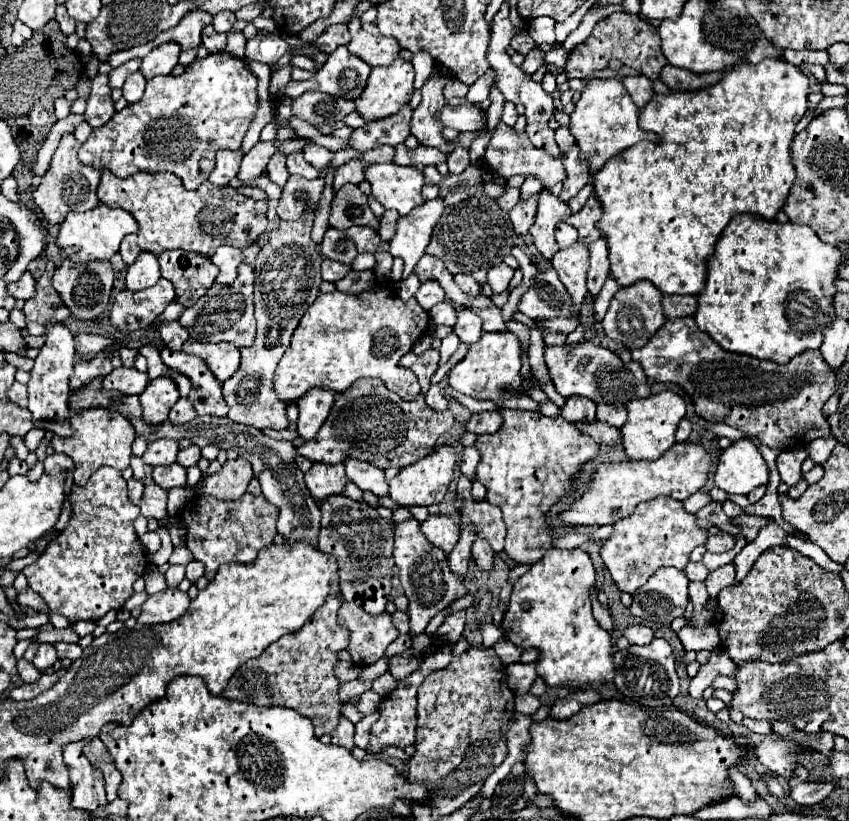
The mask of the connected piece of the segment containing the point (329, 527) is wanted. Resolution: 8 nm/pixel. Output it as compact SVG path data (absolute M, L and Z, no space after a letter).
M364 493L364 501L358 503L350 501L348 497L334 495L320 505L322 529L318 549L338 561L342 599L358 603L370 615L378 615L384 613L392 591L394 527L378 515L376 509L380 507L380 503L374 493Z

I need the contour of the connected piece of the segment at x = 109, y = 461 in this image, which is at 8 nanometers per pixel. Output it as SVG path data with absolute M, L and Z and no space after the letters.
M96 407L96 409L86 409L80 415L72 417L70 423L72 423L72 435L68 439L54 437L52 447L56 453L66 453L68 457L72 457L76 485L86 485L90 473L94 473L104 465L110 465L118 471L124 471L126 467L130 467L132 443L136 439L136 431L130 425L130 421L126 421L126 417L110 409Z

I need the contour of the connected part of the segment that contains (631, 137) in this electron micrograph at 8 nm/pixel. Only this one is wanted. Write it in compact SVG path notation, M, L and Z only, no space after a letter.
M590 79L582 91L574 113L570 115L570 129L580 147L582 159L590 161L590 173L596 173L606 161L622 153L624 149L646 139L646 131L638 125L640 109L630 99L624 85L616 79Z

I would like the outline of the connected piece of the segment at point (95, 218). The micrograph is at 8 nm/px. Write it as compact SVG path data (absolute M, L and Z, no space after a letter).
M98 205L98 209L86 211L86 213L76 213L70 211L66 221L60 225L60 233L56 237L56 245L62 249L76 247L76 253L68 255L70 261L74 263L90 263L90 261L108 261L120 247L122 237L134 233L138 229L134 217L126 213L124 209L110 209L106 205Z

